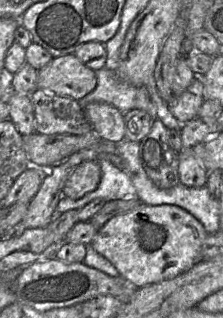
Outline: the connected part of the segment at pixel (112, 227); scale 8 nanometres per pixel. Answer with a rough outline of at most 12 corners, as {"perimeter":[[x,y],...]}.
{"perimeter":[[141,204],[91,245],[137,288],[202,261],[203,224]]}

